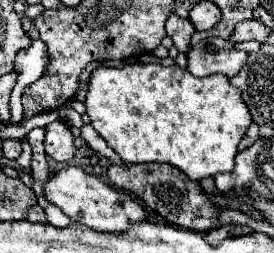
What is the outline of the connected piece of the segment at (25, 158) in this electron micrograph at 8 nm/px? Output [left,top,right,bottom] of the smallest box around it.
[17,139,31,169]

